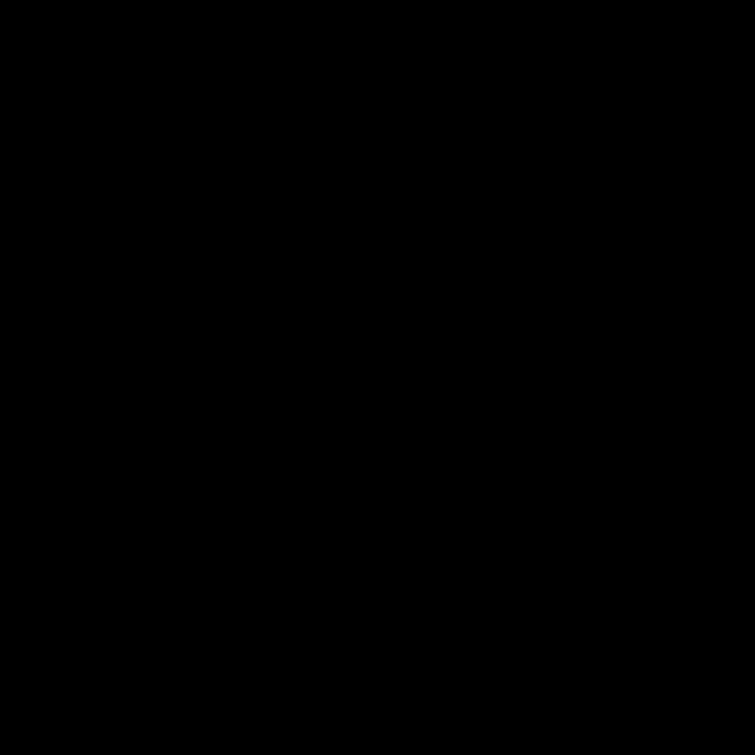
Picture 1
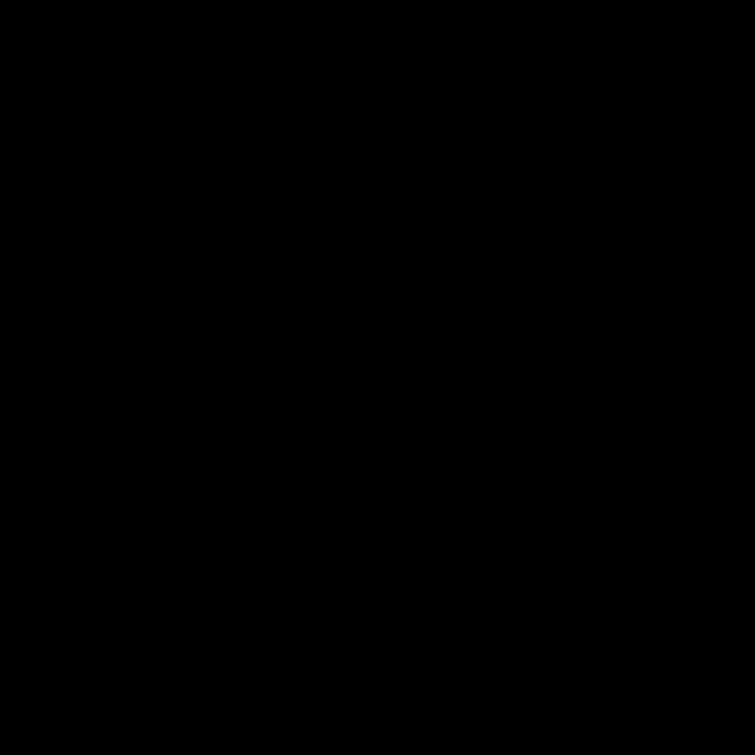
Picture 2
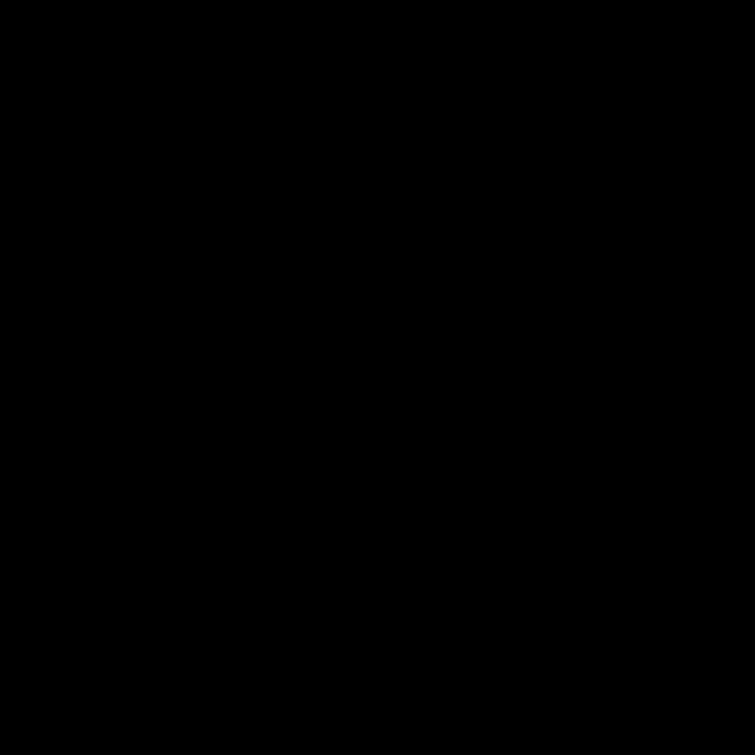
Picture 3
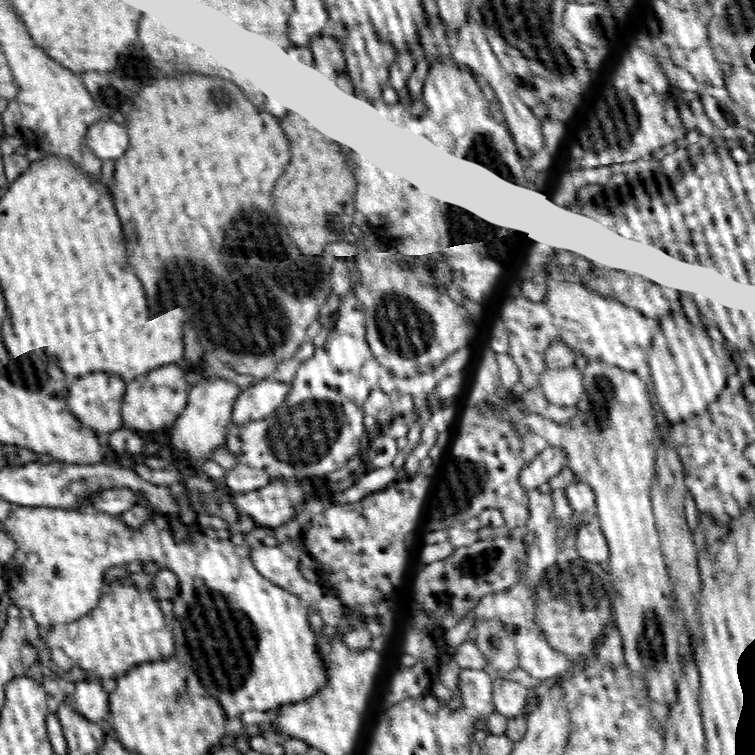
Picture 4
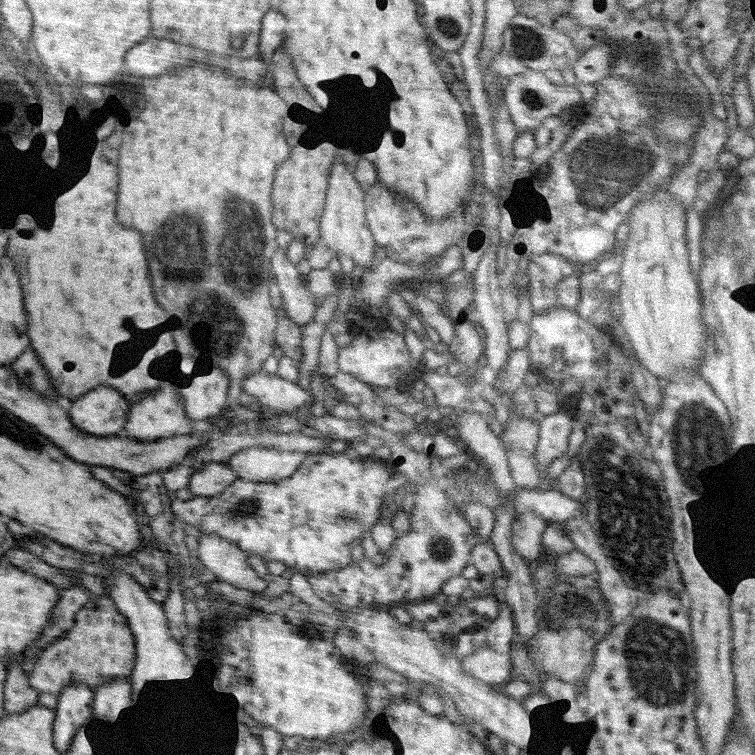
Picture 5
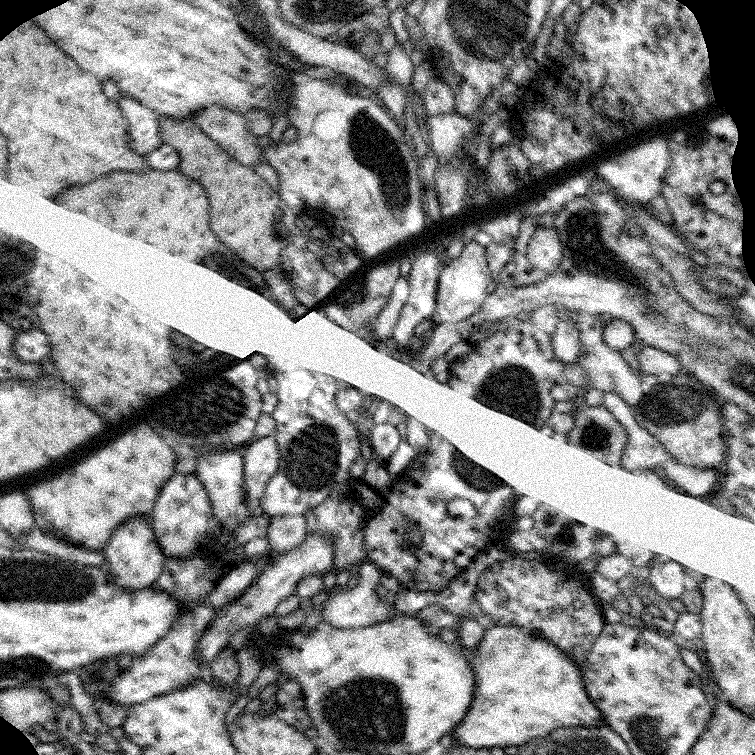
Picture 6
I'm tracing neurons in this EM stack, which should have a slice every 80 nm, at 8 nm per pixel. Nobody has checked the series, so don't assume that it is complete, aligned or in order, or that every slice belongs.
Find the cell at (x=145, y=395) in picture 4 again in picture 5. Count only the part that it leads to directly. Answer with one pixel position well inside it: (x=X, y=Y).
(x=160, y=416)

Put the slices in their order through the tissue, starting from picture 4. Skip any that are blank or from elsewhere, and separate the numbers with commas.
4, 6, 5

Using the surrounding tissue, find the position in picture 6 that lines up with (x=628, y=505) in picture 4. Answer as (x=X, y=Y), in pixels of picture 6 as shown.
(x=665, y=309)

